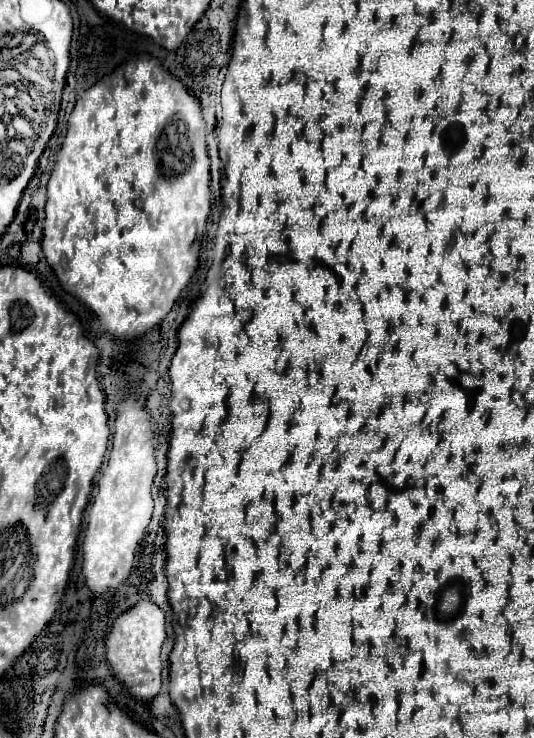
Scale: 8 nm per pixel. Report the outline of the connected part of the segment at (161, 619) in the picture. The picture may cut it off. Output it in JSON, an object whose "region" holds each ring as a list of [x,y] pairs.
{"region":[[[139,601],[129,611],[117,617],[109,637],[107,637],[107,661],[111,663],[113,673],[137,699],[153,699],[161,689],[161,669],[159,659],[161,645],[165,641],[165,613],[153,601]]]}

